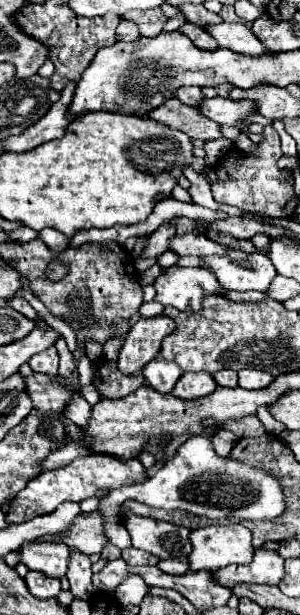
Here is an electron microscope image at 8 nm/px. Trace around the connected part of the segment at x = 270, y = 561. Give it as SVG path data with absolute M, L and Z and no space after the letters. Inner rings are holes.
M258 549L248 565L228 565L212 573L212 579L228 589L240 583L264 583L278 585L284 577L284 559L266 549Z

